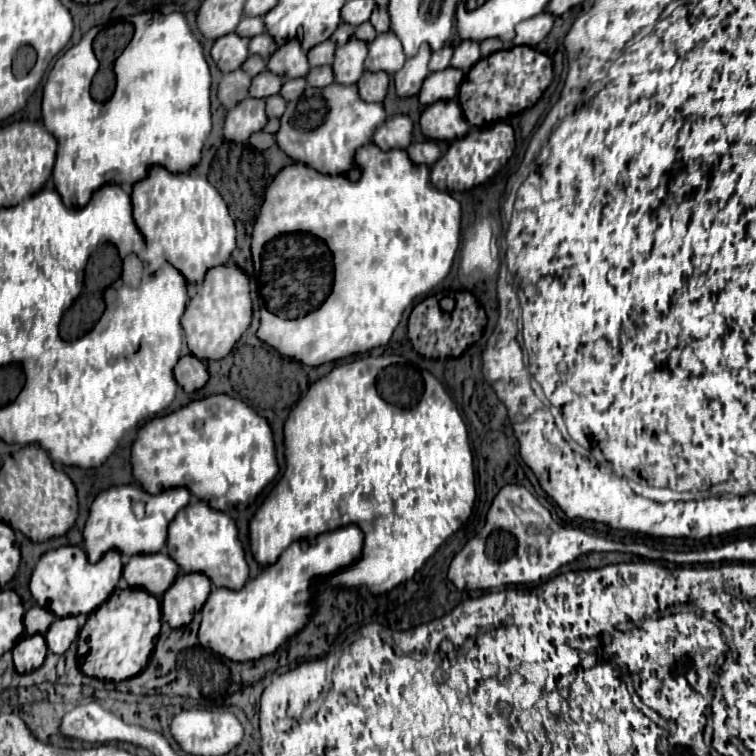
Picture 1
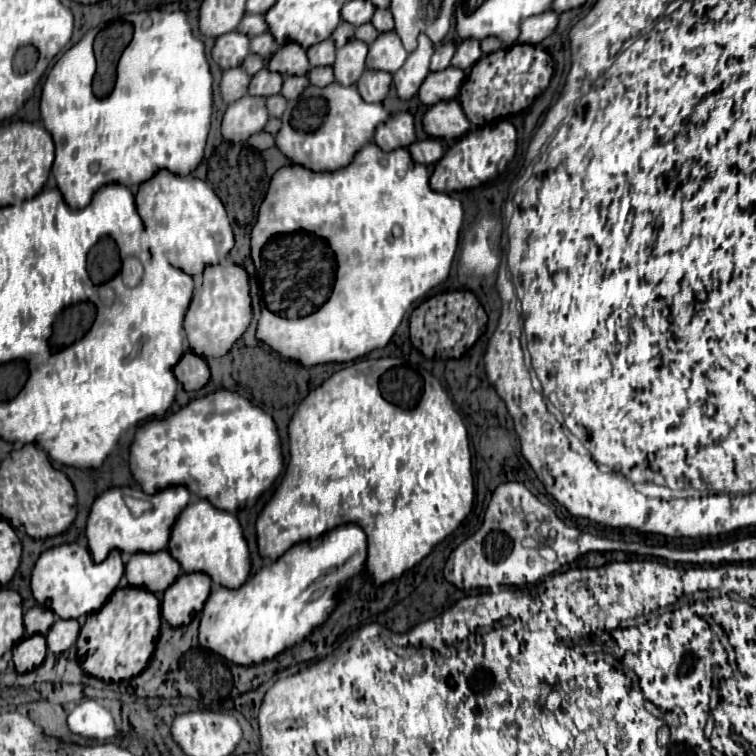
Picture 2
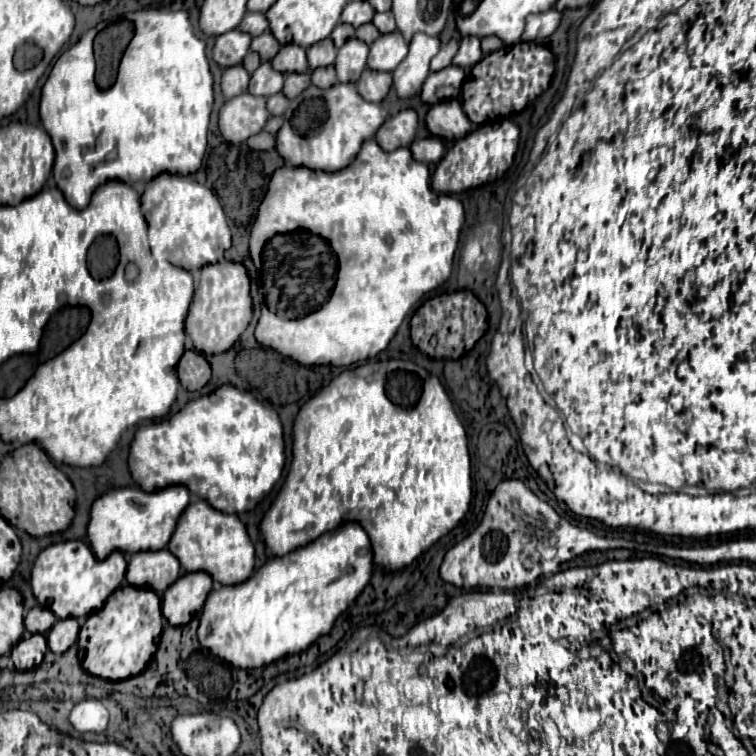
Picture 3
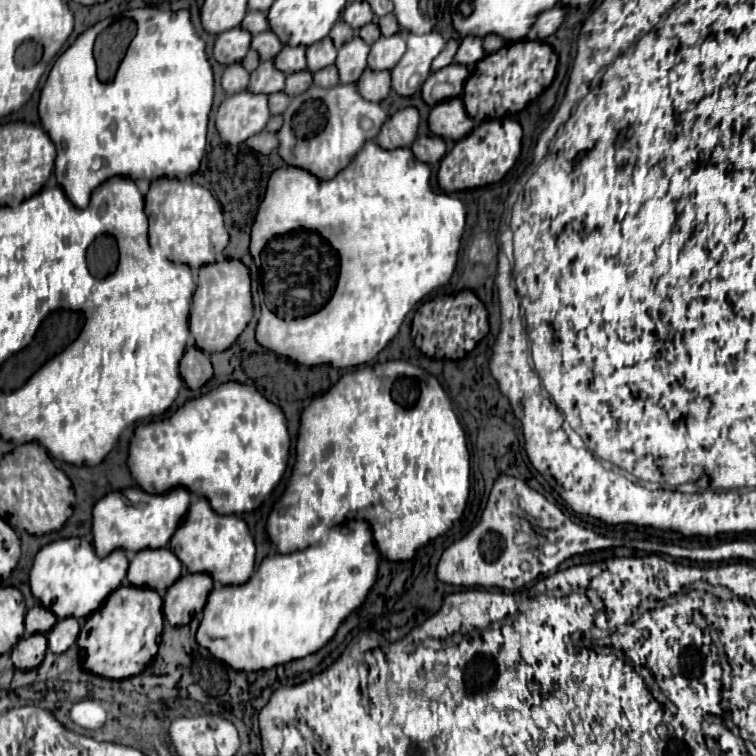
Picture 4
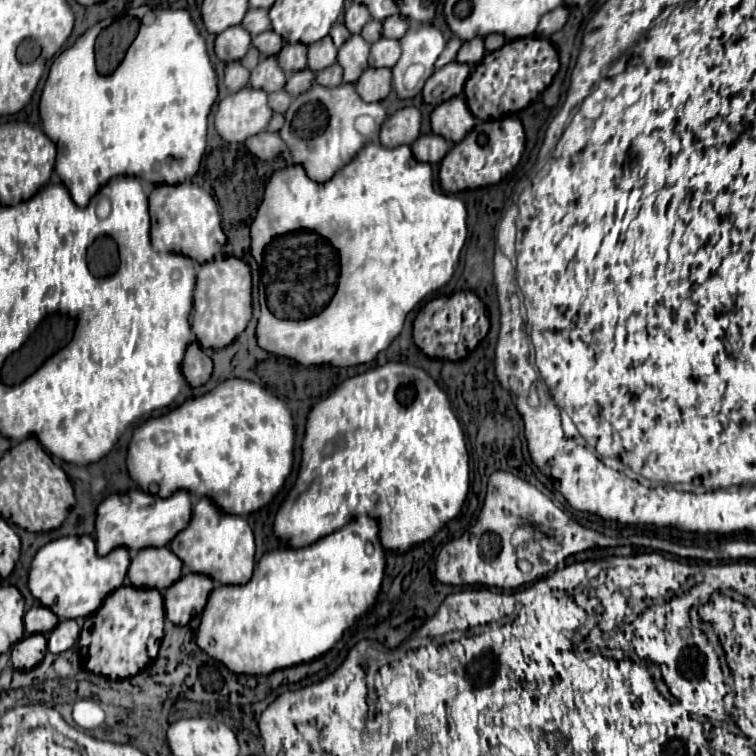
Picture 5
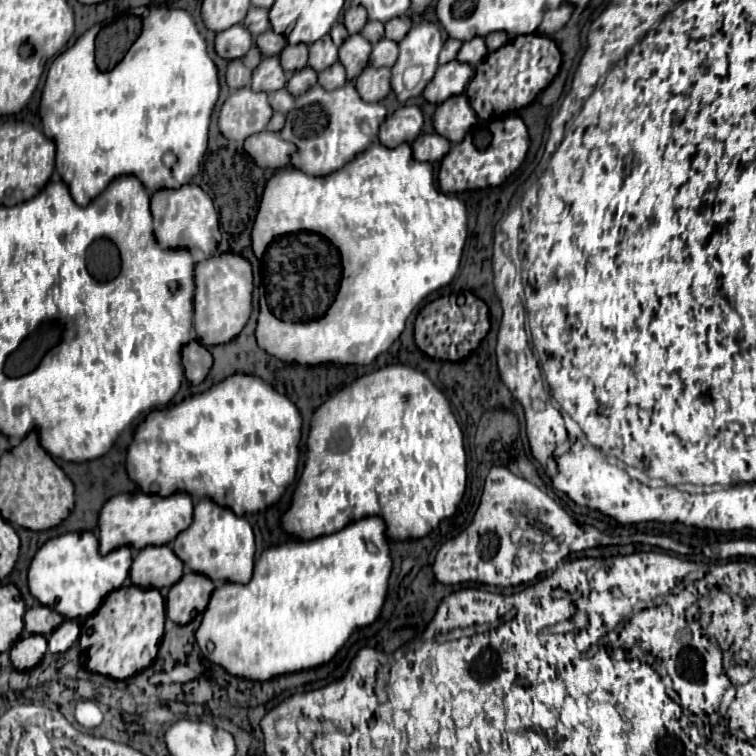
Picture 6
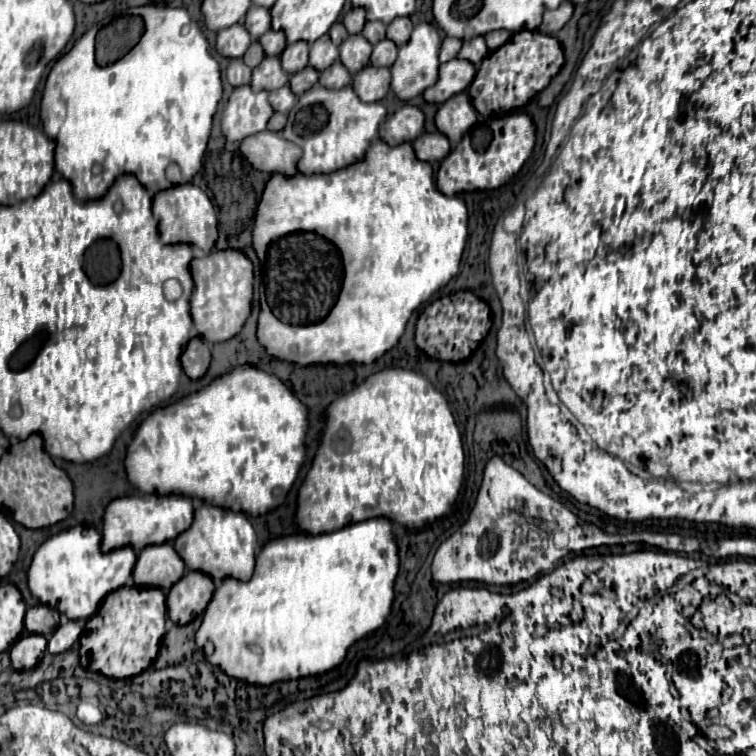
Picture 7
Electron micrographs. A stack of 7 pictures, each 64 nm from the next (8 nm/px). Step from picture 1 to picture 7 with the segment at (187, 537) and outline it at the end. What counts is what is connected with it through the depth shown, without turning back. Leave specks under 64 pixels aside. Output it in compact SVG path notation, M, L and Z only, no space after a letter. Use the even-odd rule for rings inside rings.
M212 504L198 506L194 512L194 524L174 540L174 548L186 562L188 570L204 572L214 580L236 578L246 582L254 572L256 556L254 528L244 514L236 514L226 508L218 508Z

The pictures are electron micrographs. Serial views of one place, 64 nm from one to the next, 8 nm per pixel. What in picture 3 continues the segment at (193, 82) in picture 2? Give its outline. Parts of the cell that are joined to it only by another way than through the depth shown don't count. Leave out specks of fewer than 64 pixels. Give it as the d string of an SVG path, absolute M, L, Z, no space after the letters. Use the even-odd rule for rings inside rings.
M140 10L130 12L126 18L134 22L134 38L124 52L118 78L112 88L98 90L94 84L96 61L93 43L99 32L97 26L84 32L82 38L56 60L46 84L42 86L40 118L56 150L52 174L60 192L74 208L86 208L92 192L108 180L134 184L138 180L148 182L158 176L158 172L178 176L194 174L206 152L206 134L214 104L212 74L204 52L206 44L194 36L184 10Z

